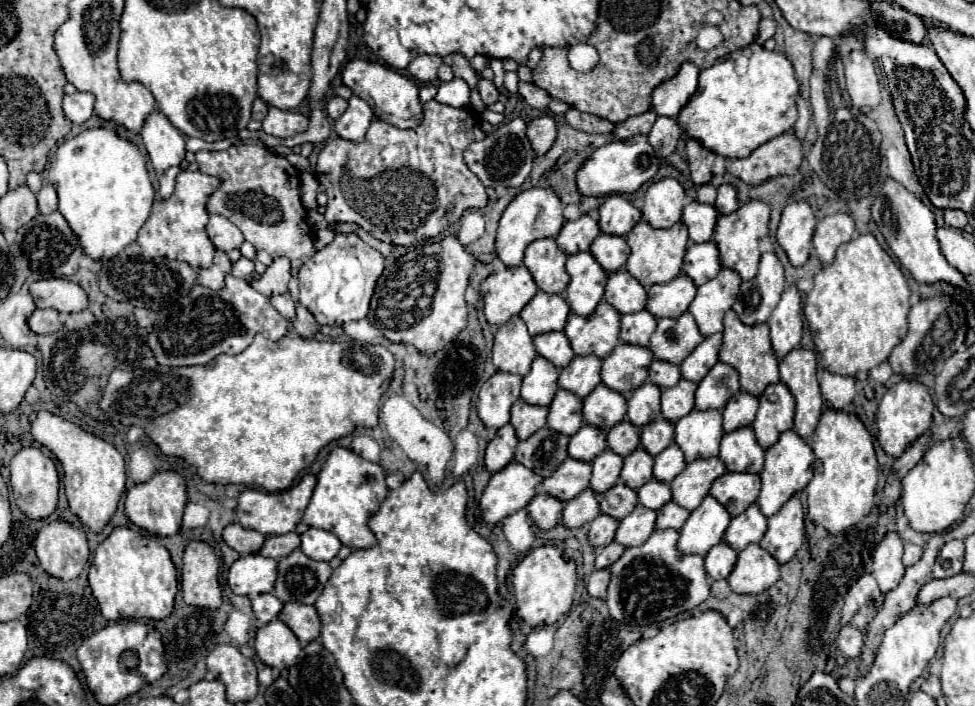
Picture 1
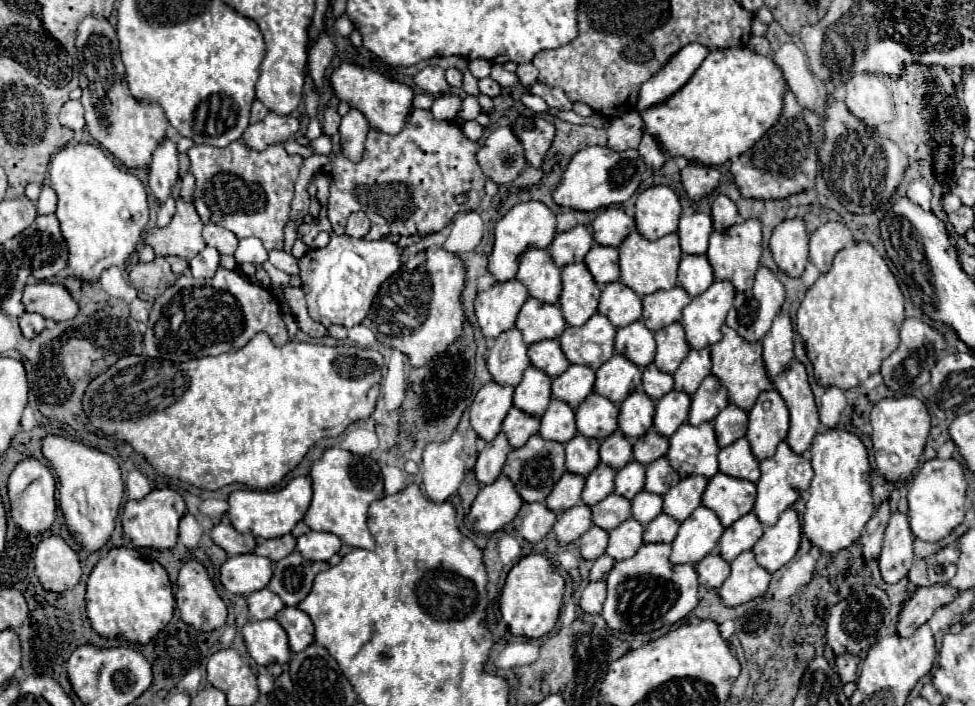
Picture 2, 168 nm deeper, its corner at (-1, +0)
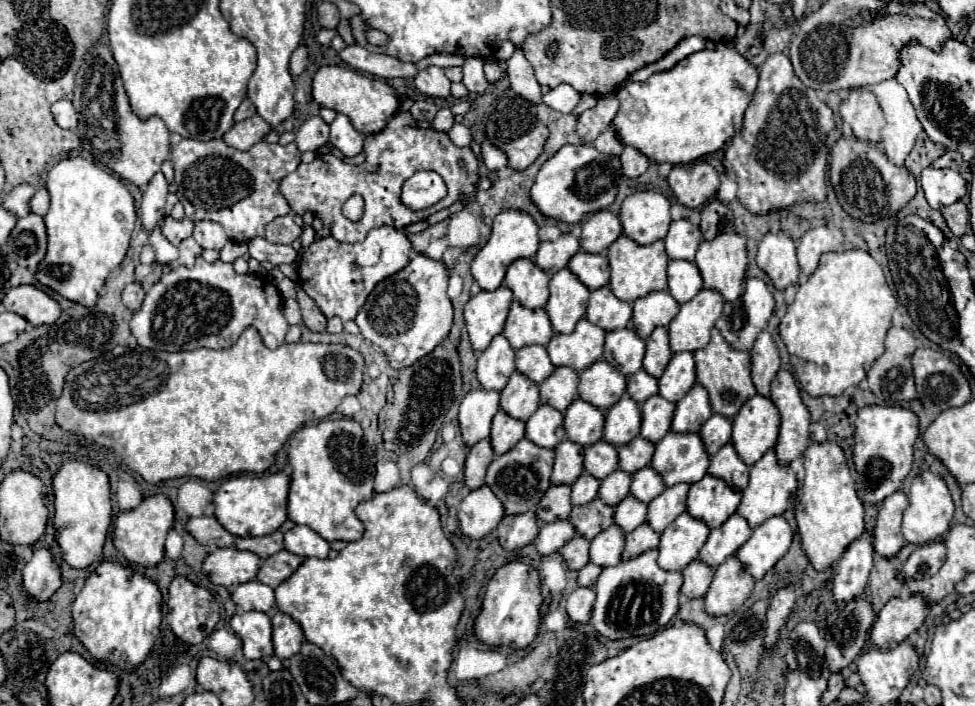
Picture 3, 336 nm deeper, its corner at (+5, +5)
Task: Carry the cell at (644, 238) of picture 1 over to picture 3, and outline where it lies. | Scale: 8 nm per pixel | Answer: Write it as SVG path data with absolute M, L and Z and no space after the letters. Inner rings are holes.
M619 236L611 246L609 246L609 266L611 266L611 278L609 278L609 288L611 292L625 302L633 302L637 298L643 298L655 290L665 290L667 288L667 254L665 254L665 244L663 240L657 240L649 246L639 246L627 236Z

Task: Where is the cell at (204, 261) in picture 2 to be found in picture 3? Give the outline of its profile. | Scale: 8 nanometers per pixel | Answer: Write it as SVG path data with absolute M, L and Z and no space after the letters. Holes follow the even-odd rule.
M185 238L179 244L179 264L183 266L193 266L195 258L203 252L203 248L193 240L193 238Z

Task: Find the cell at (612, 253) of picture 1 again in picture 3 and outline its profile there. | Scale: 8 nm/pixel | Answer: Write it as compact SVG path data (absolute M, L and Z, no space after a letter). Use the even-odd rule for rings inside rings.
M579 250L567 264L567 268L583 282L589 290L603 288L609 282L609 260L605 254L587 254Z

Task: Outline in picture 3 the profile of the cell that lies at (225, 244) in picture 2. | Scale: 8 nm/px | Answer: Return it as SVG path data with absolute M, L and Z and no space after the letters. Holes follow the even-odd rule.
M197 222L193 230L193 238L199 242L199 246L215 248L215 250L221 250L229 242L223 226L219 226L217 222Z

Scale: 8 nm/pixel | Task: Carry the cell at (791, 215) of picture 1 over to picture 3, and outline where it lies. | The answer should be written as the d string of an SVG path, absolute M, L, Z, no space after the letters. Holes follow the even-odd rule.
M785 232L765 234L755 262L771 278L777 290L785 290L787 286L797 284L799 264L795 256L795 242Z

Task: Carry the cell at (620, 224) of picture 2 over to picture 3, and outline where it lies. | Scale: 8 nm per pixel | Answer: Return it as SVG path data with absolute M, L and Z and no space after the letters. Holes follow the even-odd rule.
M607 210L591 214L583 222L581 228L583 228L583 234L579 238L581 250L585 250L589 254L605 252L623 232L619 218Z

